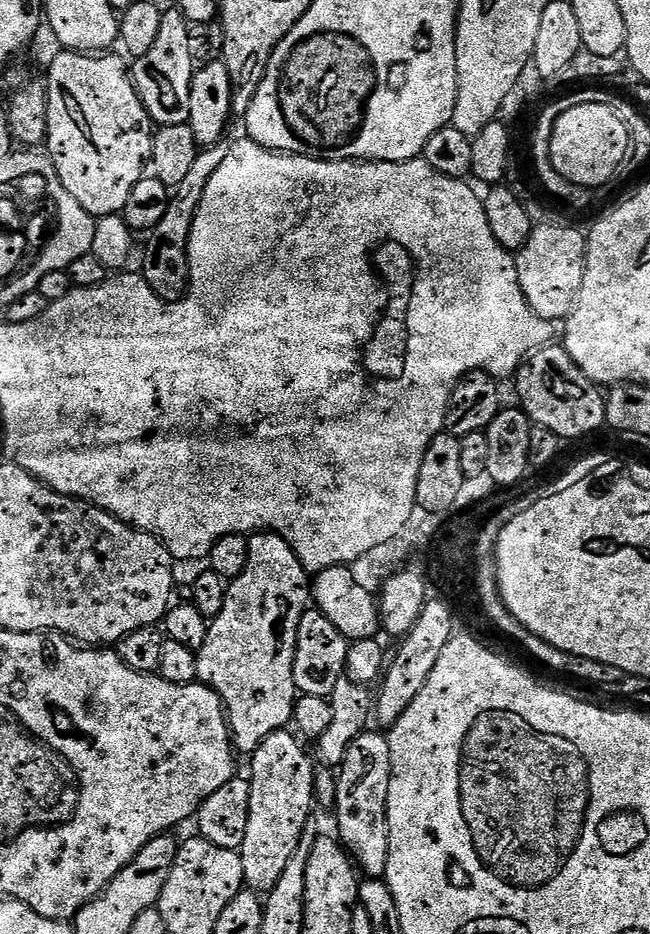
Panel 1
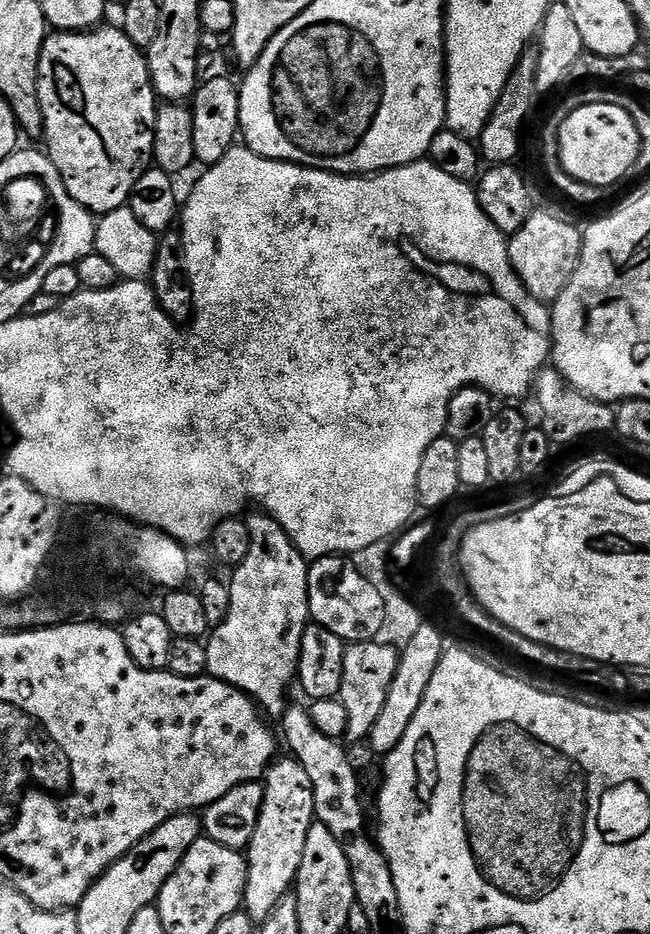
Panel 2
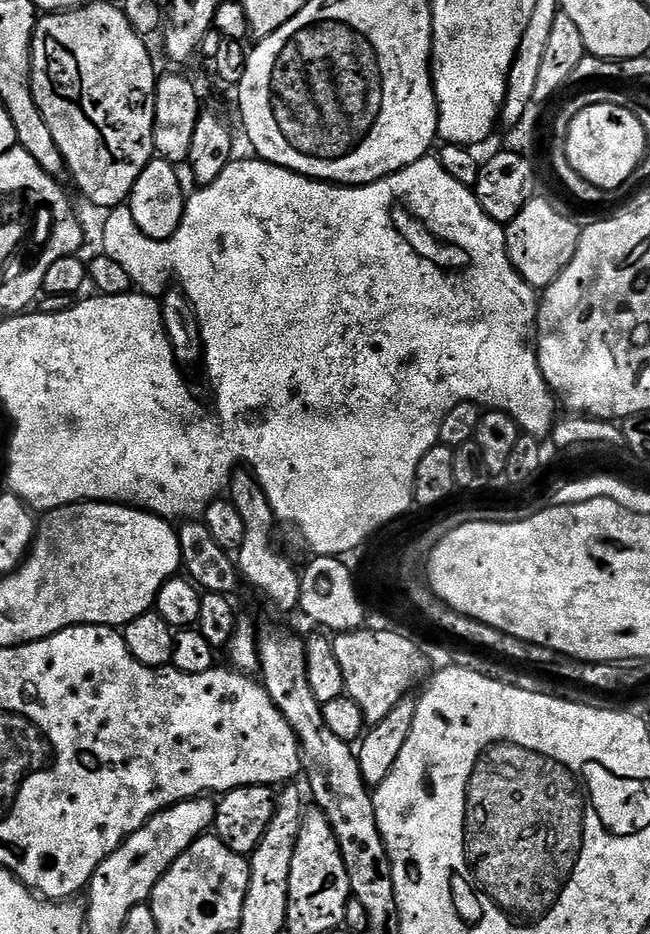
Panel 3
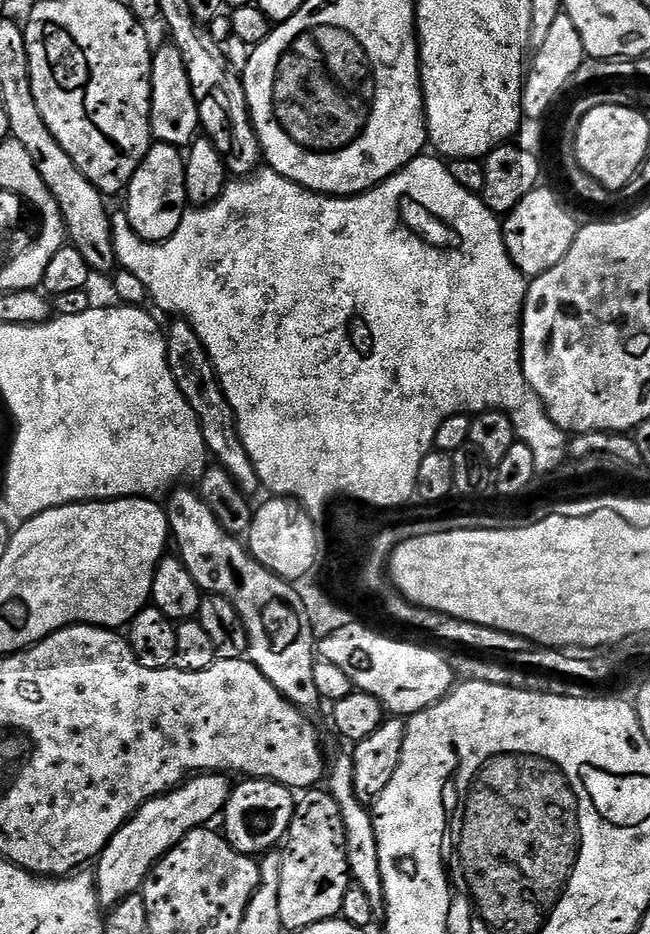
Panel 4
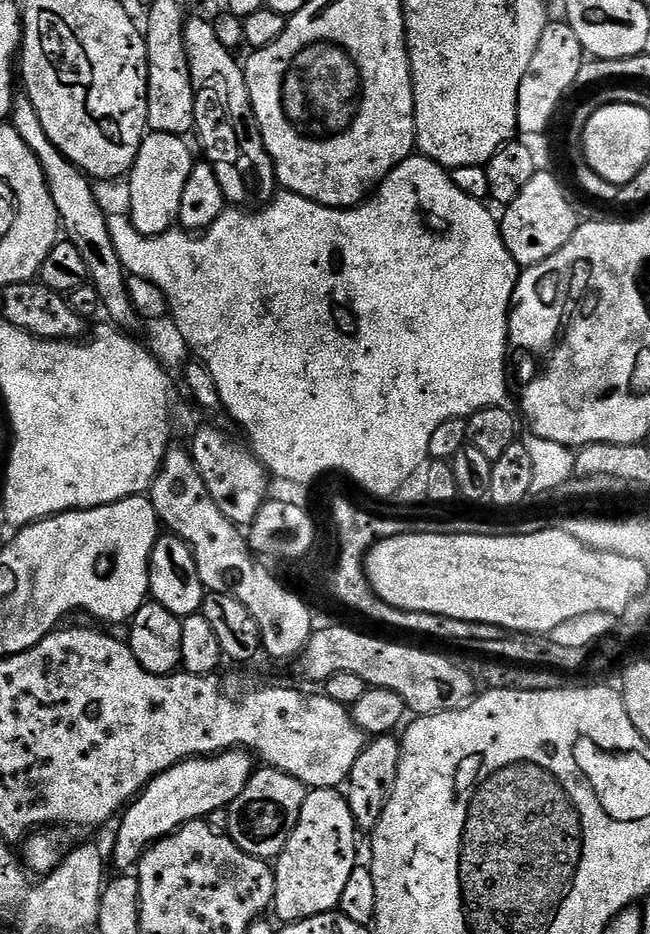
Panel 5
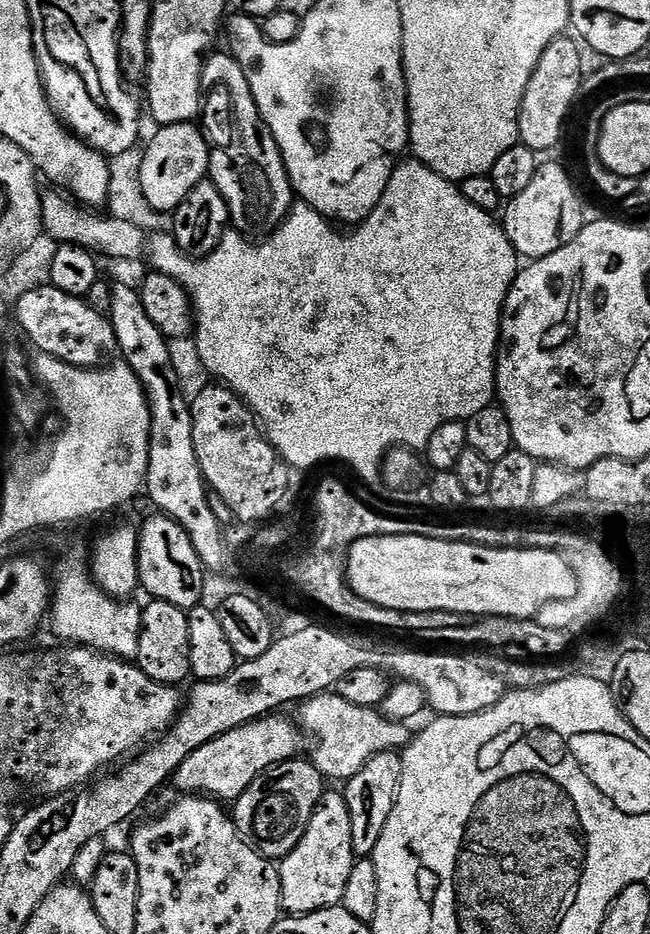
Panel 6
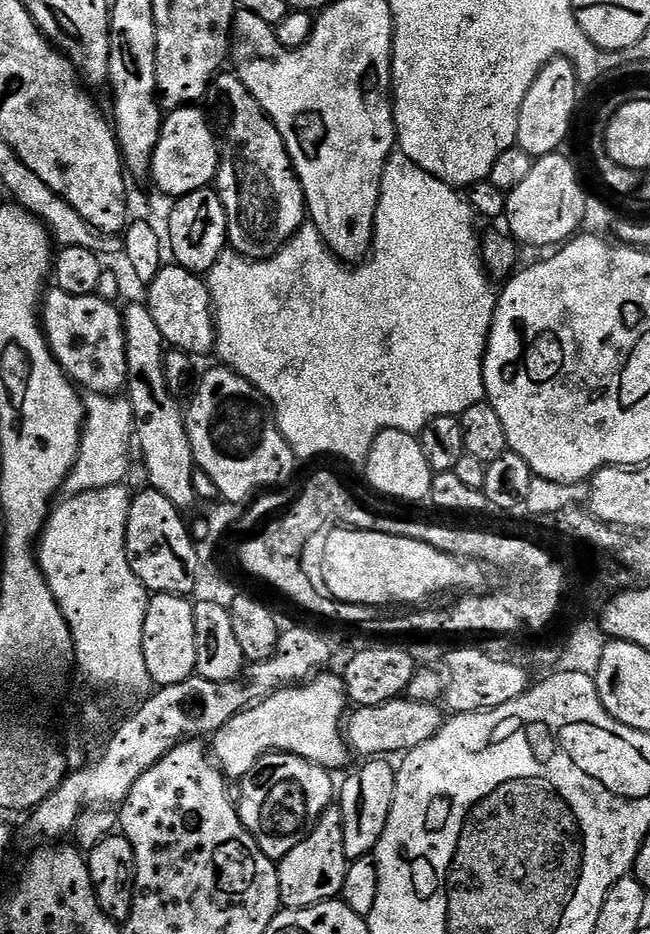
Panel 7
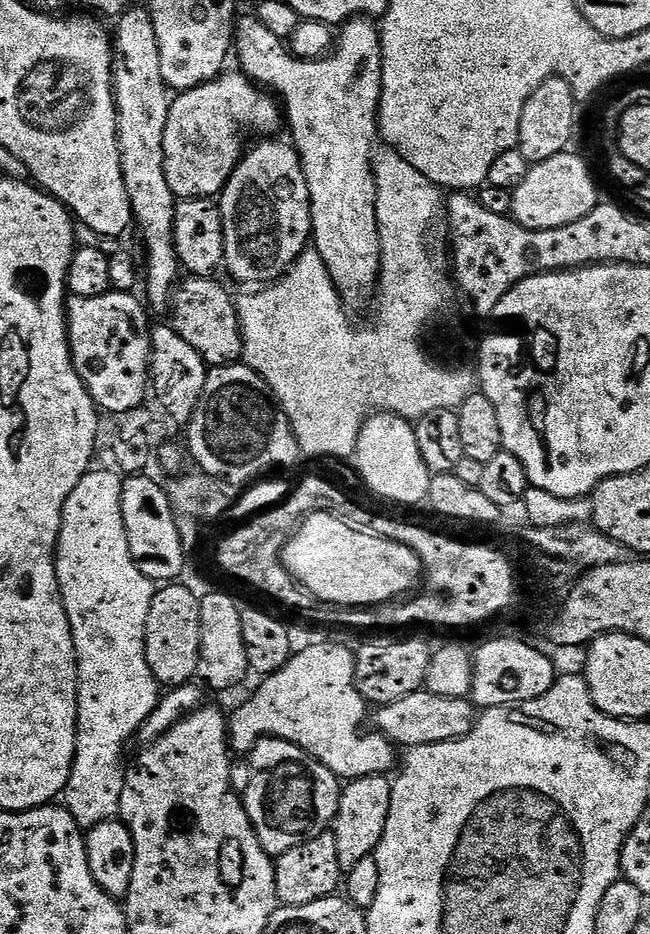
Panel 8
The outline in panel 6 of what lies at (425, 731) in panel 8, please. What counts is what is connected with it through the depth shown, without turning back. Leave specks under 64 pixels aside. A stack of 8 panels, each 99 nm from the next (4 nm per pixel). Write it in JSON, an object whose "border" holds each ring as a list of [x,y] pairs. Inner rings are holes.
{"border":[[[329,690],[299,701],[299,708],[299,727],[316,739],[316,749],[310,753],[310,759],[325,781],[350,781],[370,758],[408,746],[410,731],[407,723],[386,718],[383,712],[374,708],[354,706],[354,702],[346,702],[346,698],[337,696],[335,691]]]}

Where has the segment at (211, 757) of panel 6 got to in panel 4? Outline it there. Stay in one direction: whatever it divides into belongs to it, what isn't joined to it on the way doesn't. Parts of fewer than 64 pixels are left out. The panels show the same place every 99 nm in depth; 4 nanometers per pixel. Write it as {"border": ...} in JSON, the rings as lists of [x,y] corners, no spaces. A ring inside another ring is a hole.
{"border":[[[206,772],[197,774],[184,783],[173,788],[171,792],[164,792],[156,796],[150,802],[146,802],[138,811],[127,820],[110,838],[110,842],[104,851],[100,853],[94,864],[94,875],[96,877],[96,888],[100,899],[101,909],[111,910],[118,902],[122,902],[127,896],[137,895],[143,889],[148,875],[152,873],[152,867],[169,852],[186,834],[190,834],[195,828],[203,828],[211,825],[212,819],[219,817],[228,805],[228,799],[232,793],[234,784],[227,775],[219,772]]]}

